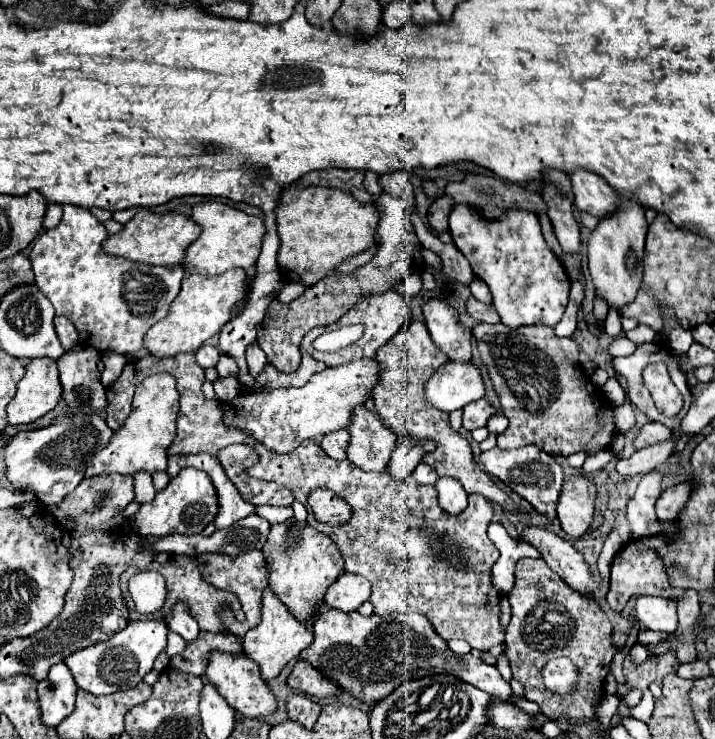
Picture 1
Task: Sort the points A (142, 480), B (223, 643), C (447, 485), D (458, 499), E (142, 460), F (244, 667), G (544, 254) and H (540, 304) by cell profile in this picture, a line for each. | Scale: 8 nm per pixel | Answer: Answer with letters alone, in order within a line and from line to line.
A
B
C D
E
F
G H

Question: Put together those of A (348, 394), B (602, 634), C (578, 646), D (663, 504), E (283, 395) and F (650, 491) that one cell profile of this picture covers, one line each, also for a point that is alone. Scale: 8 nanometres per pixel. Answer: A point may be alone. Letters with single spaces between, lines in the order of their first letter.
A E
B C
D
F

